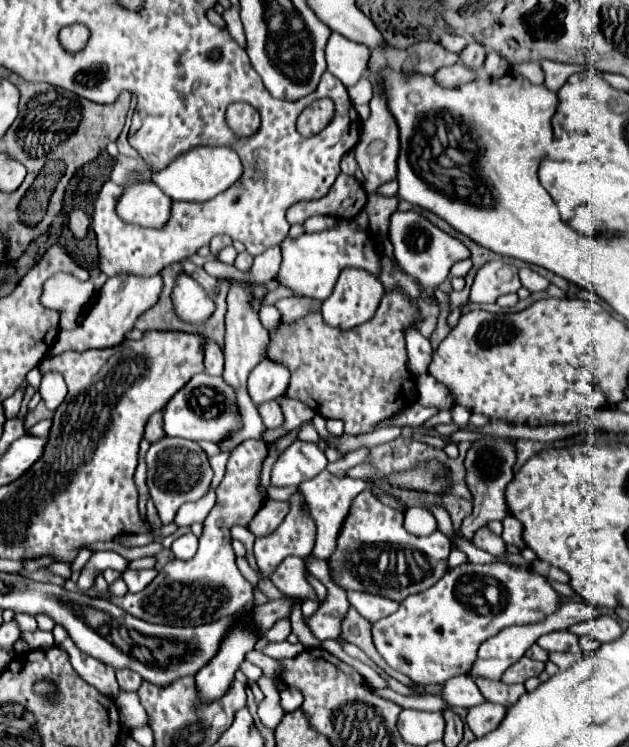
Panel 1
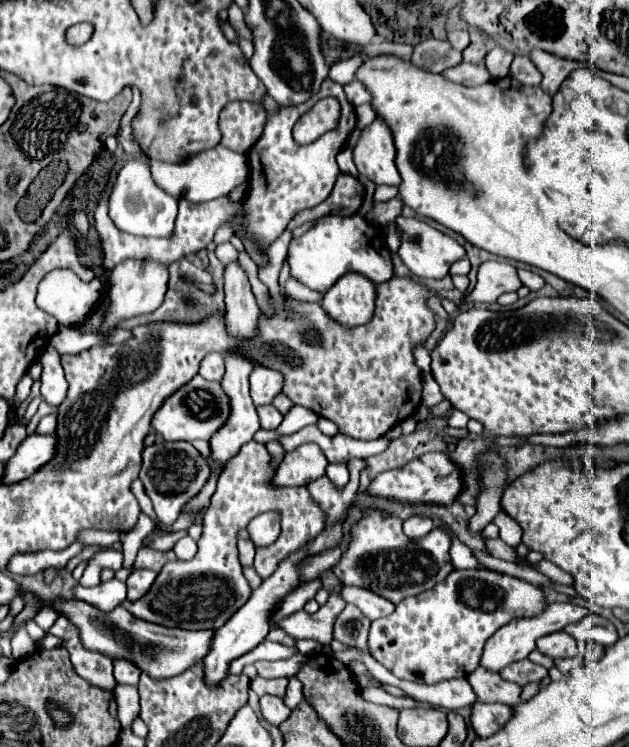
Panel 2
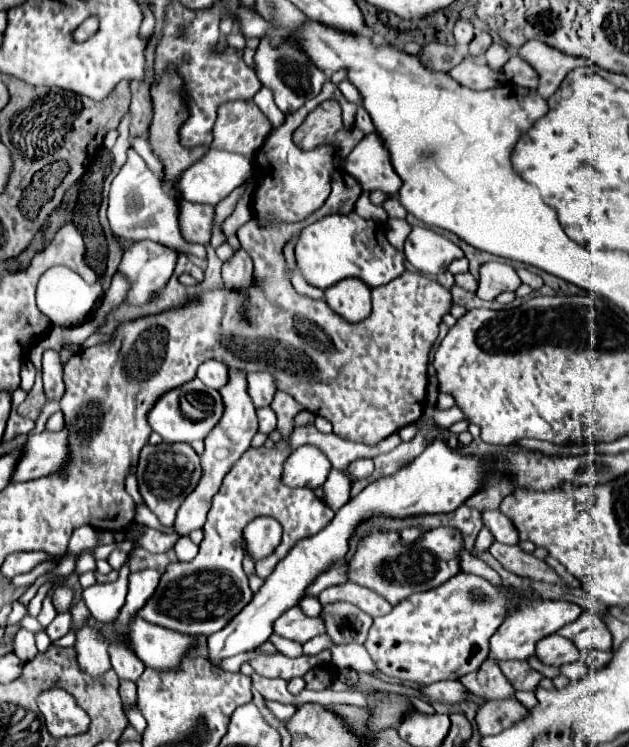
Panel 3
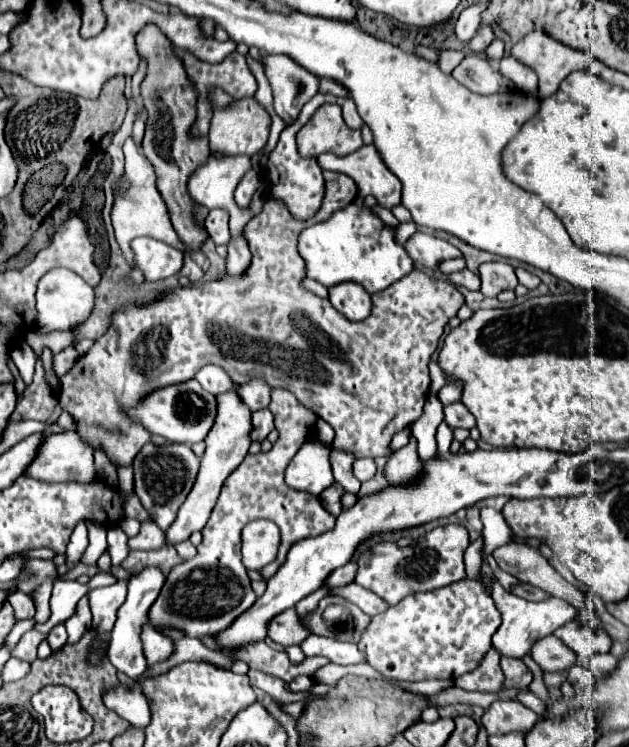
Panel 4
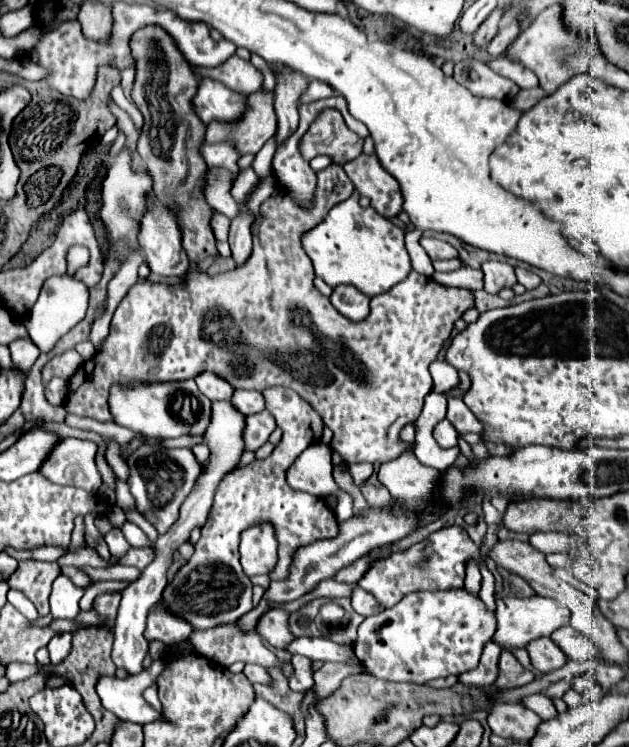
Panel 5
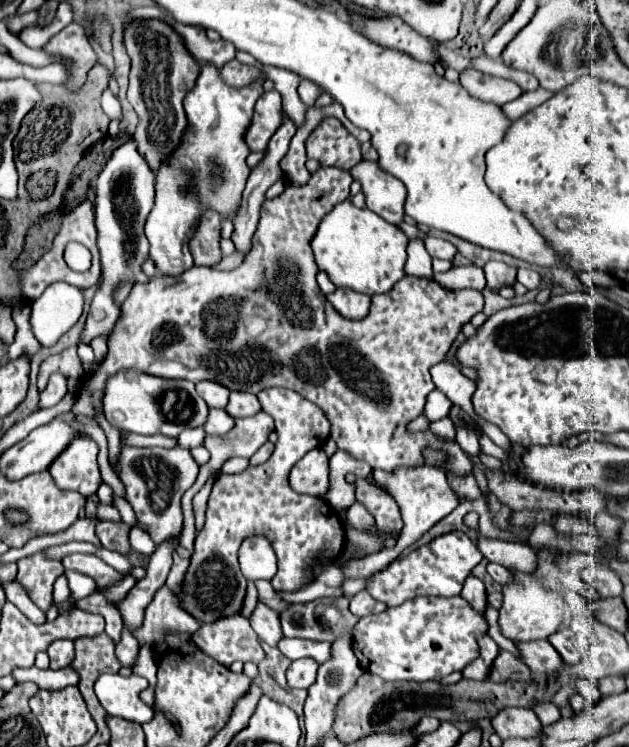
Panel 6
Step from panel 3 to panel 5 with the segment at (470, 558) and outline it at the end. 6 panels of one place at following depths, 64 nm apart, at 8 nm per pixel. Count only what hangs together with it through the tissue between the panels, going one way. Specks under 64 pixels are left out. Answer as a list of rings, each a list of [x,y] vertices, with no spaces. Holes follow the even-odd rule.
[[[504,596],[496,600],[496,618],[498,618],[498,630],[494,634],[494,642],[506,650],[512,650],[512,648],[526,648],[526,644],[530,644],[532,640],[550,636],[556,628],[568,624],[570,610],[554,598]]]

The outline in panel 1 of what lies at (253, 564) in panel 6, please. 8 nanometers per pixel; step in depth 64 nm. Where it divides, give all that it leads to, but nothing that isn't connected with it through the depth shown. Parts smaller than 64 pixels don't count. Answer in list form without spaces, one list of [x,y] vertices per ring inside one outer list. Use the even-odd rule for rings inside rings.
[[[266,500],[264,508],[254,516],[254,520],[250,522],[250,532],[254,536],[266,536],[272,530],[276,530],[276,526],[286,518],[286,514],[290,512],[290,502],[288,500]]]

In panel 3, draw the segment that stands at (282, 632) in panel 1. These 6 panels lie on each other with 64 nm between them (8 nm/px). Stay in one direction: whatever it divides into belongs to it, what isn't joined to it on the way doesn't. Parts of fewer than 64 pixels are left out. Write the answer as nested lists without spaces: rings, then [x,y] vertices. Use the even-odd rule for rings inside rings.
[[[270,636],[270,642],[284,654],[284,656],[300,656],[302,654],[302,644],[294,640],[282,640],[282,636]]]

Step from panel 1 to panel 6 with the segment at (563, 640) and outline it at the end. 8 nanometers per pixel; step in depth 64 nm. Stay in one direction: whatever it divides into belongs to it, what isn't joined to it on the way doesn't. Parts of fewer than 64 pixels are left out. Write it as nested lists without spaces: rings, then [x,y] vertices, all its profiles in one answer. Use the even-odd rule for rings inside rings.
[[[532,640],[518,644],[524,664],[532,674],[554,674],[562,666],[562,656],[554,652],[554,646],[548,640]]]

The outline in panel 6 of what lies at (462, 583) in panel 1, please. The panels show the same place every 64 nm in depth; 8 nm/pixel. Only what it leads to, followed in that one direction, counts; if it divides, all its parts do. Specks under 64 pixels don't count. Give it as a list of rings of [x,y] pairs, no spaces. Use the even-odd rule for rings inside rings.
[[[416,596],[414,600],[406,600],[406,604],[400,604],[398,608],[388,608],[382,614],[372,614],[372,616],[364,616],[358,620],[356,628],[354,628],[354,654],[358,652],[358,662],[362,666],[362,670],[368,670],[370,674],[382,676],[384,680],[402,680],[400,676],[424,676],[422,680],[440,680],[452,672],[460,672],[464,670],[470,662],[474,662],[478,658],[478,638],[484,636],[488,632],[488,620],[482,612],[474,610],[462,596],[452,596],[452,598],[444,598],[444,596]]]

